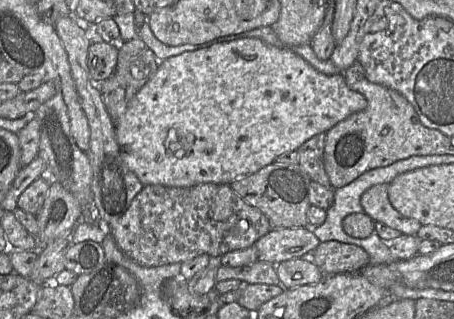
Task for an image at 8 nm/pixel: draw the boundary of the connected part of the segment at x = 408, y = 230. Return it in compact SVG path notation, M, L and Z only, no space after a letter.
M377 184L362 194L360 201L364 212L375 222L382 222L404 235L416 235L422 224L416 219L403 216L392 206L388 186L389 184Z

